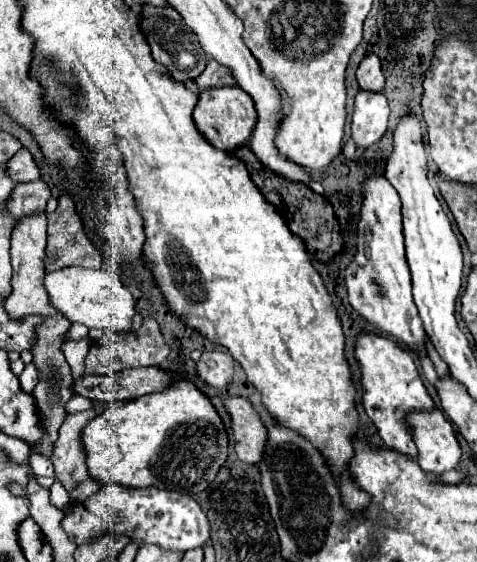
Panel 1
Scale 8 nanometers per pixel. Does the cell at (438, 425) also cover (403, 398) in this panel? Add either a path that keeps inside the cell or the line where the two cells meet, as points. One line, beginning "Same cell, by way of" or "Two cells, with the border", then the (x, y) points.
Two cells, with the border (417, 459), (418, 449), (414, 444), (414, 439), (410, 434), (410, 429), (408, 428), (405, 419), (414, 410), (432, 411), (435, 407)

